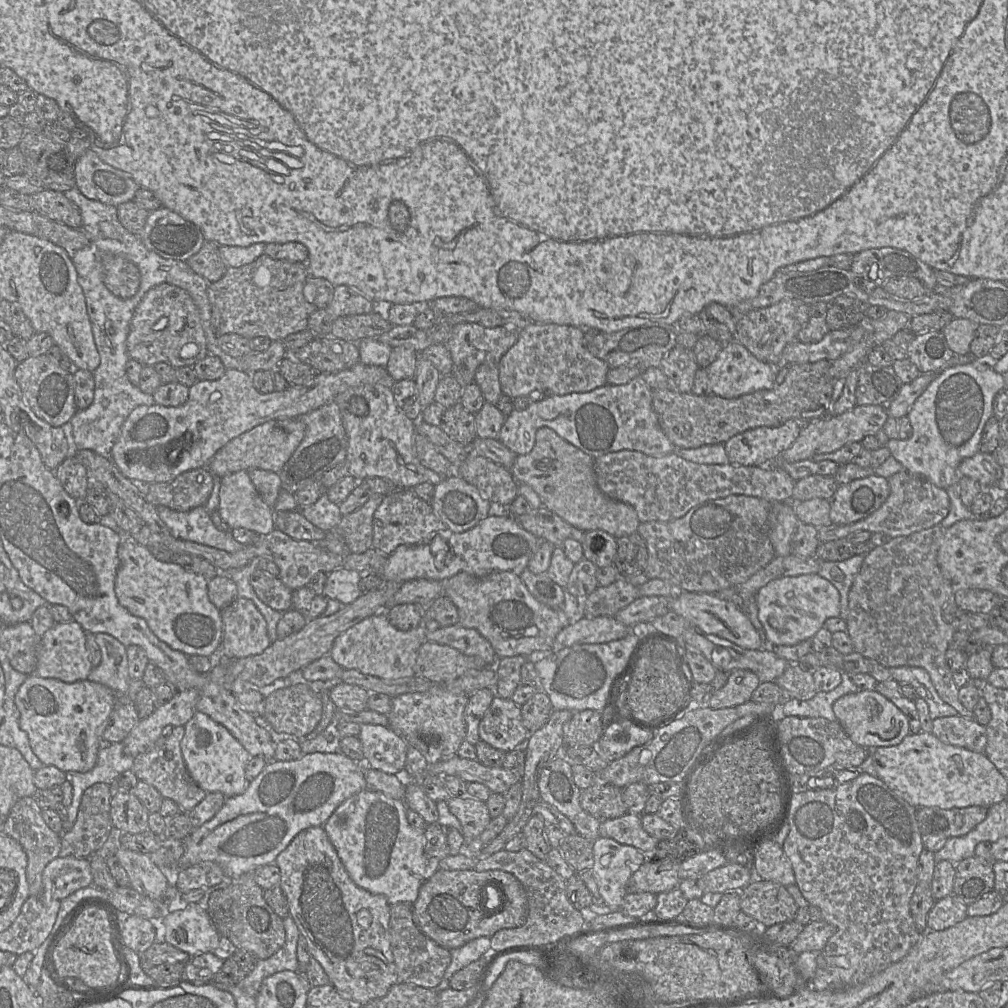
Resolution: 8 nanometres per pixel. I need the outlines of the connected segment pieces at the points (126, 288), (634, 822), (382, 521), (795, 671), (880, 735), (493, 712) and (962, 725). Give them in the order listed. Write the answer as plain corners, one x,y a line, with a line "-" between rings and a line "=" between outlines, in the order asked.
104,255
103,282
117,297
128,299
139,290
141,275
138,267
120,255
=
626,813
615,819
600,821
599,837
611,838
620,844
633,846
648,858
654,858
654,850
659,841
643,829
641,816
=
400,489
384,497
373,516
372,548
388,556
400,545
430,543
437,533
451,533
435,514
430,503
420,499
412,489
=
799,663
789,664
775,683
786,693
789,698
809,700
818,690
814,683
813,674
804,670
=
861,690
838,698
833,712
846,734
857,745
873,751
877,747
898,745
910,734
905,714
889,699
875,690
=
497,695
479,724
480,740
493,748
510,752
523,748
529,733
523,725
520,706
=
961,715
937,718
933,720
932,733
946,744
985,754
986,726
980,725
975,719

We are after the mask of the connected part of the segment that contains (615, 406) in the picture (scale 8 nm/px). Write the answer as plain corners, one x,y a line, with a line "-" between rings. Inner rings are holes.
641,375
626,384
605,384
589,392
541,395
528,408
514,409
506,417
498,440
517,456
525,455
533,449
536,432
542,427
552,429
593,458
620,450
663,457
676,450
660,426
652,405
652,389

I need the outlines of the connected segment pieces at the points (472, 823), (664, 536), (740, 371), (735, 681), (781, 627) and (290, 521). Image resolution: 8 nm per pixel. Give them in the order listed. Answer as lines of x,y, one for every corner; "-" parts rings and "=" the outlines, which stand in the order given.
467,796
465,798
452,797
447,803
450,812
462,826
465,842
478,837
492,819
485,801
=
746,495
708,500
669,522
640,522
637,532
647,546
643,570
648,579
662,579
677,590
717,593
746,582
775,557
769,538
773,503
=
734,340
723,345
718,357
706,368
712,394
722,398
737,398
763,389
770,389
776,383
778,364
757,359
745,346
=
733,670
729,673
726,684
712,692
705,705
717,710
744,704
751,700
753,691
760,683
758,676
752,671
=
817,573
773,580
757,592
756,602
758,617
770,646
793,646
812,639
827,619
840,616
839,591
=
274,511
274,526
296,540
319,542
327,534
309,522
300,511

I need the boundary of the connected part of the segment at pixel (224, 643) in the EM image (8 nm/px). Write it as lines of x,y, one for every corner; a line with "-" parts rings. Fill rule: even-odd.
237,597
222,609
220,655
240,659
261,654
271,641
267,622
253,601

